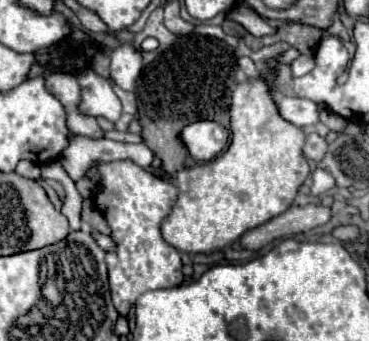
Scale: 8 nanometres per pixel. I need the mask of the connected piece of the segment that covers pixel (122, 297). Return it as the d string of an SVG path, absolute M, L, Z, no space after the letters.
M129 160L99 164L99 172L101 190L93 196L93 202L103 212L111 226L111 238L117 244L117 252L107 254L109 286L117 312L127 316L131 304L143 292L179 286L183 282L181 254L161 236L161 222L169 216L177 200L177 188Z

